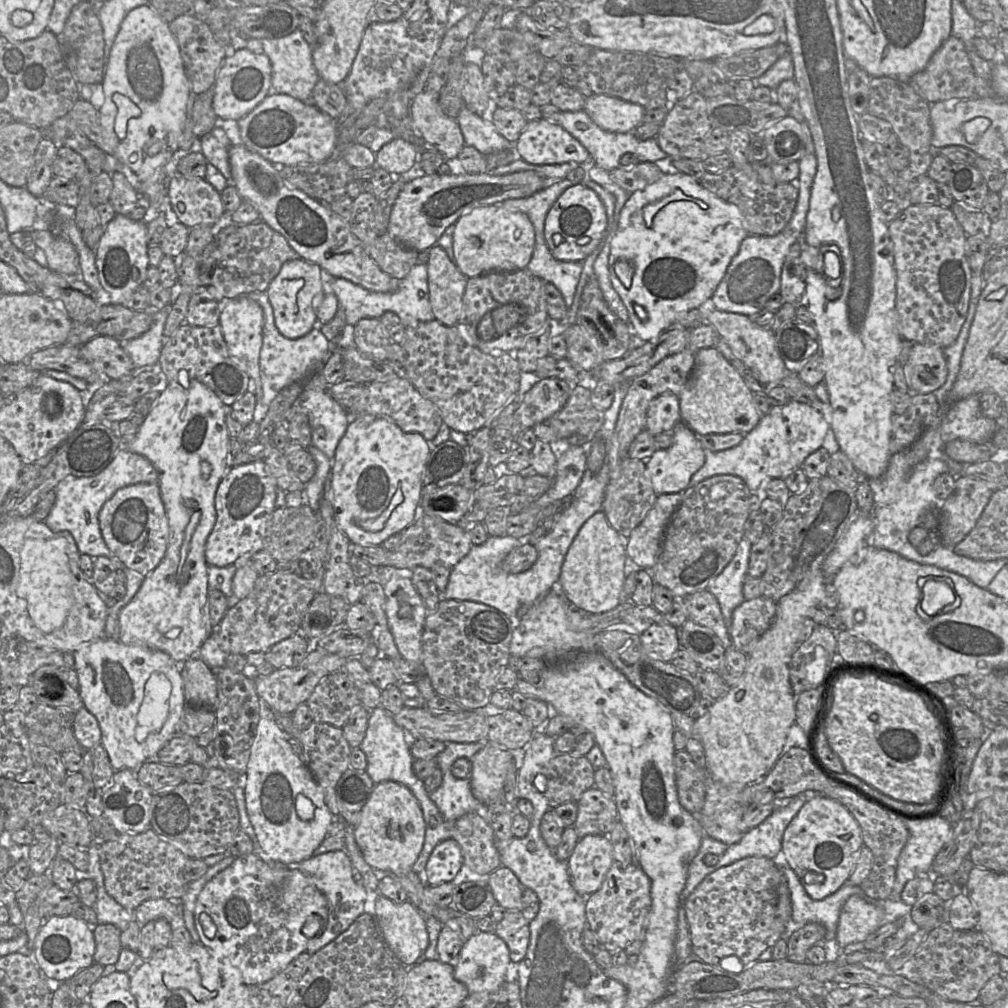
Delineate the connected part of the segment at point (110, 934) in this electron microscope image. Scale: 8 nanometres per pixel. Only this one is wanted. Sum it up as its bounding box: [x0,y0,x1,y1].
[94,924,122,966]

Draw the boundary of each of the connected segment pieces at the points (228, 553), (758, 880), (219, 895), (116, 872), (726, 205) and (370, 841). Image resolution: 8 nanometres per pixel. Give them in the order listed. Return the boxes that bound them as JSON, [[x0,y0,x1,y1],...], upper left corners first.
[[205,460,276,567],[685,856,786,968],[194,853,328,986],[99,828,189,913],[608,172,750,342],[354,783,425,876]]

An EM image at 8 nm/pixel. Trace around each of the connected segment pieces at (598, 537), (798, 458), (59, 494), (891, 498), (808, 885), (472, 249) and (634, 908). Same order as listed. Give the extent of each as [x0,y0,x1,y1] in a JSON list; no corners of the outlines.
[[560,510,627,614],[688,400,834,498],[43,448,158,638],[863,450,949,564],[782,795,863,900],[453,204,535,278],[585,862,651,952]]

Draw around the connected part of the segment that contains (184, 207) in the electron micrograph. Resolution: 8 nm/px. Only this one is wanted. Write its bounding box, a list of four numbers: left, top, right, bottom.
[168,172,225,229]

